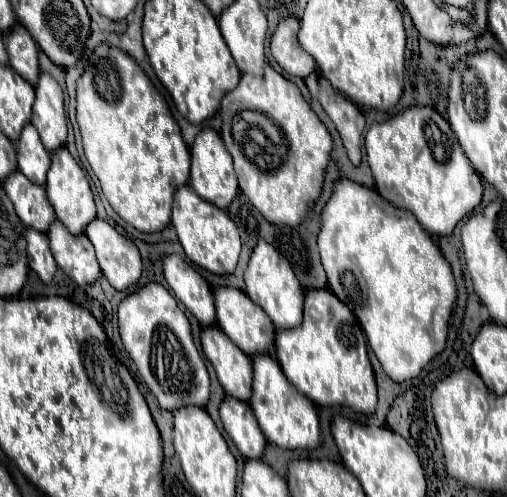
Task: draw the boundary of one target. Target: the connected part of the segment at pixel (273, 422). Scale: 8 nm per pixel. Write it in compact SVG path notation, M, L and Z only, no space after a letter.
M260 353L252 357L254 367L254 383L250 407L258 419L258 425L266 439L282 449L314 449L320 445L320 425L316 405L298 393L298 389L284 377L278 361L270 355Z

